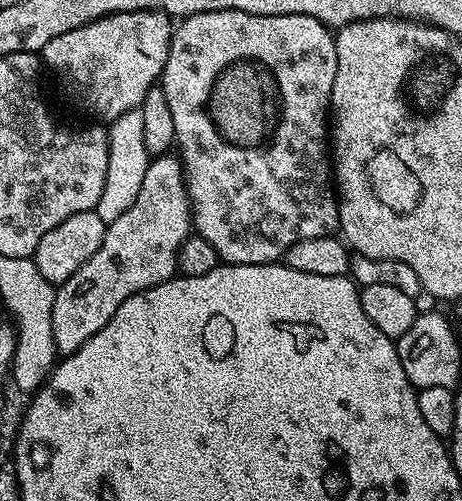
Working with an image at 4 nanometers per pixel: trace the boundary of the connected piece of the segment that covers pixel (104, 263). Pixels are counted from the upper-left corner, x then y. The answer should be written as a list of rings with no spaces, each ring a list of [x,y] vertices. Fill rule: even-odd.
[[[178,154],[154,156],[145,169],[145,181],[141,181],[137,201],[133,201],[133,205],[129,205],[129,209],[125,209],[117,221],[107,224],[101,249],[97,249],[97,253],[93,253],[93,257],[89,257],[89,261],[85,261],[85,265],[81,265],[81,269],[69,277],[69,281],[58,284],[52,311],[52,335],[58,354],[66,357],[81,349],[81,345],[85,345],[85,341],[96,335],[113,317],[113,313],[117,313],[120,305],[129,301],[129,297],[146,291],[148,287],[161,285],[167,279],[176,278],[179,250],[192,231],[191,199],[187,195],[183,164]]]

